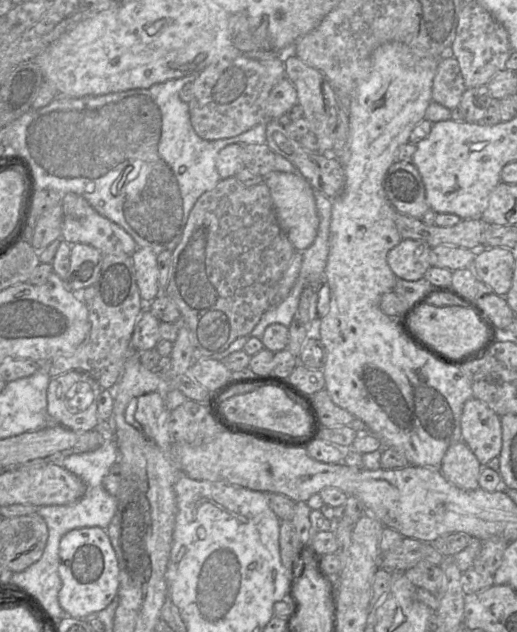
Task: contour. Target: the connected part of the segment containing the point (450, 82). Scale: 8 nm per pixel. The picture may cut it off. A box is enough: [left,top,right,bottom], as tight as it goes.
[432,53,466,110]

